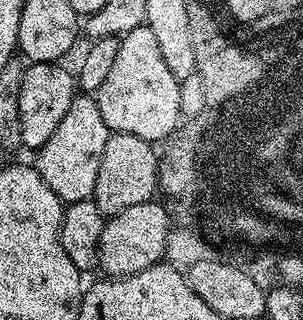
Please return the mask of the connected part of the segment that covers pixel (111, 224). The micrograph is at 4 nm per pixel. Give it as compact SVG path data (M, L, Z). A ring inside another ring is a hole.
M152 199L137 203L137 207L125 207L125 211L106 218L101 231L98 268L104 269L108 278L128 277L137 271L160 264L166 258L166 240L173 228L166 204Z

